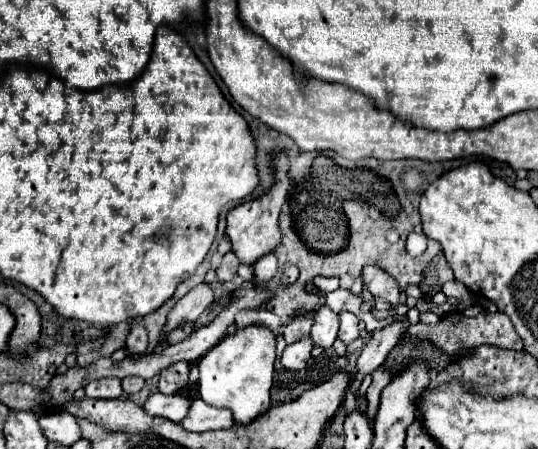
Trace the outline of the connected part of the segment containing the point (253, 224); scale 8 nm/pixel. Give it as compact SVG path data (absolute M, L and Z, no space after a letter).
M284 152L274 154L270 164L274 170L274 184L270 186L270 190L254 200L250 200L250 202L244 202L244 204L232 208L226 214L226 220L228 220L226 234L230 236L232 250L236 252L240 262L246 262L246 264L254 264L260 256L272 252L278 246L278 240L282 238L280 228L278 228L278 216L280 216L280 210L288 198L290 188L292 188L292 180L288 176L288 158Z

